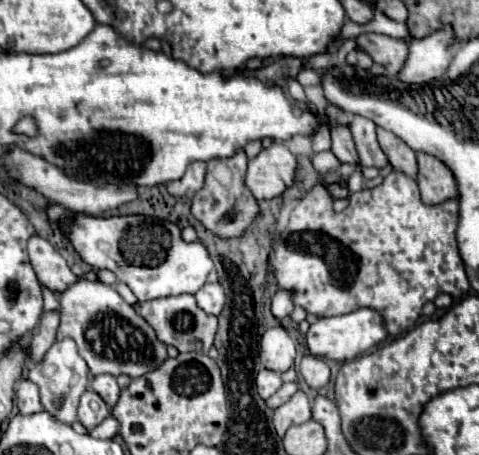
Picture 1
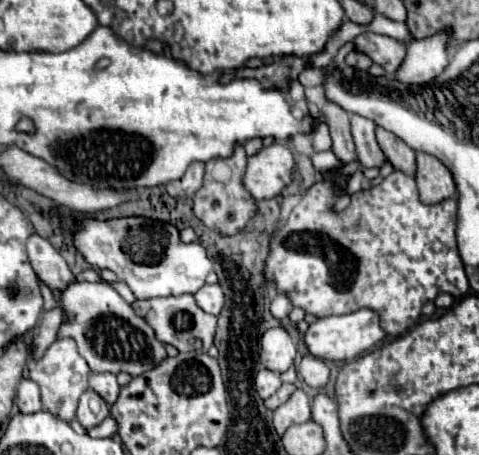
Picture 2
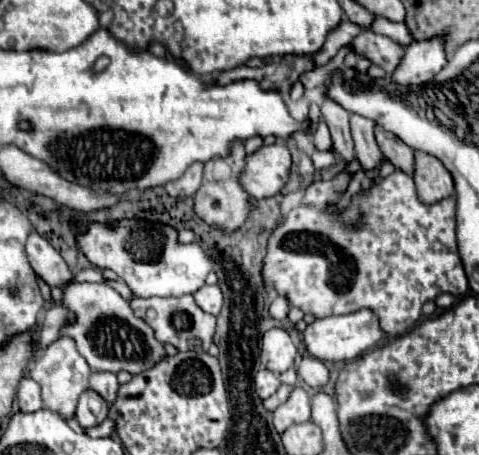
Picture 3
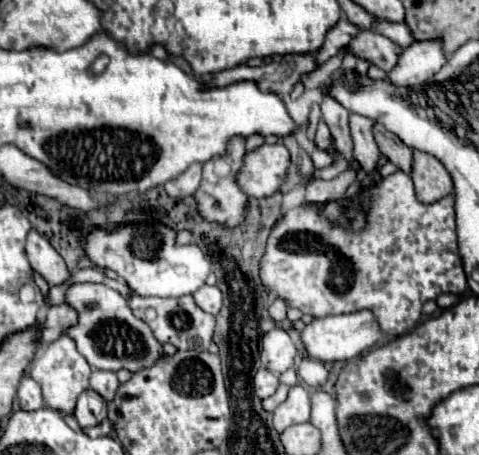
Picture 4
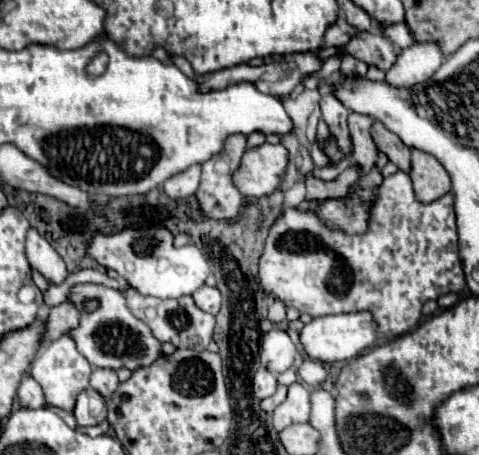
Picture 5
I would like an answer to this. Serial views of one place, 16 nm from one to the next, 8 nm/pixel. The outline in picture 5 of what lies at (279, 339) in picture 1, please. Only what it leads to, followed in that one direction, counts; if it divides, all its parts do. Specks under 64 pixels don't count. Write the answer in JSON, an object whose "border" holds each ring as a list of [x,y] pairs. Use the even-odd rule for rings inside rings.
{"border":[[[270,330],[262,338],[262,364],[268,368],[272,374],[282,374],[288,368],[292,368],[296,356],[296,346],[292,344],[290,336],[284,330]]]}

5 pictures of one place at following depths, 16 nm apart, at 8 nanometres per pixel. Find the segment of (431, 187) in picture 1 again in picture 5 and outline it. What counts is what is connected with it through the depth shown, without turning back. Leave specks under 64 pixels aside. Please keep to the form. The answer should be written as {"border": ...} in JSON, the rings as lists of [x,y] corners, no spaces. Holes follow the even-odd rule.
{"border":[[[412,150],[410,178],[414,182],[416,198],[424,204],[434,202],[452,192],[450,176],[444,170],[444,166],[434,156],[420,150]]]}

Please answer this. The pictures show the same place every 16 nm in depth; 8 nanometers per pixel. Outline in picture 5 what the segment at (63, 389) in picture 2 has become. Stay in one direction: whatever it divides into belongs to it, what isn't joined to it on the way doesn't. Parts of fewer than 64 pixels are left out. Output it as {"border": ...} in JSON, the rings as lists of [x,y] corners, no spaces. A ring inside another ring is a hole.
{"border":[[[64,334],[62,338],[48,342],[42,346],[42,350],[38,352],[38,356],[32,360],[30,366],[30,376],[42,386],[44,392],[44,400],[46,406],[54,406],[54,408],[62,408],[66,412],[72,412],[76,406],[76,396],[88,388],[88,380],[90,380],[90,364],[88,360],[76,350],[76,342]]]}

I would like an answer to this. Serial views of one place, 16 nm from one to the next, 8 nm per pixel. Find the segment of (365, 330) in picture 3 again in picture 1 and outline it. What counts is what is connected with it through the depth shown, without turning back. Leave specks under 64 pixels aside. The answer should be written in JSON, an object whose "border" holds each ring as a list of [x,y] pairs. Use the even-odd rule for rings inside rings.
{"border":[[[360,308],[344,316],[332,316],[332,318],[320,318],[316,324],[308,330],[308,348],[314,356],[330,358],[330,360],[354,360],[362,352],[368,352],[372,346],[384,342],[388,338],[388,330],[384,326],[384,320],[380,312],[372,308]]]}

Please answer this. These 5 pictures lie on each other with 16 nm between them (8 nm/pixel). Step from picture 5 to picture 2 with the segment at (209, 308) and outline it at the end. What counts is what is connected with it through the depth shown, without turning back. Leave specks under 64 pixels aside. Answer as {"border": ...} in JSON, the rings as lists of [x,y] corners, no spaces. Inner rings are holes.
{"border":[[[204,284],[196,294],[194,294],[198,306],[208,312],[218,316],[222,306],[224,306],[224,292],[220,288],[220,284]]]}

